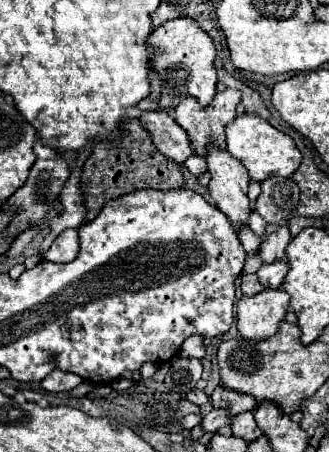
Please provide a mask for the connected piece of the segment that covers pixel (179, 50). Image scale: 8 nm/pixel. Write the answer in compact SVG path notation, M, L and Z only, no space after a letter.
M181 16L155 28L147 38L147 46L153 48L151 68L161 76L161 110L175 108L187 96L193 96L201 106L207 106L213 100L217 84L217 72L213 68L215 46L211 38L207 38L207 34L203 34L199 26L191 22L191 18Z

